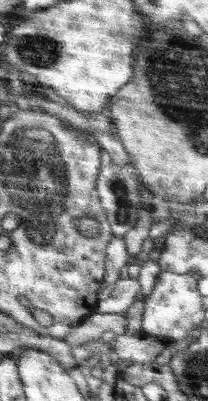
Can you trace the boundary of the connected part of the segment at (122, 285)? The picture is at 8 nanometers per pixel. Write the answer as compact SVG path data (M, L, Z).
M136 278L119 279L112 290L112 294L106 300L99 300L95 312L118 313L125 312L136 302L141 294L141 285Z

